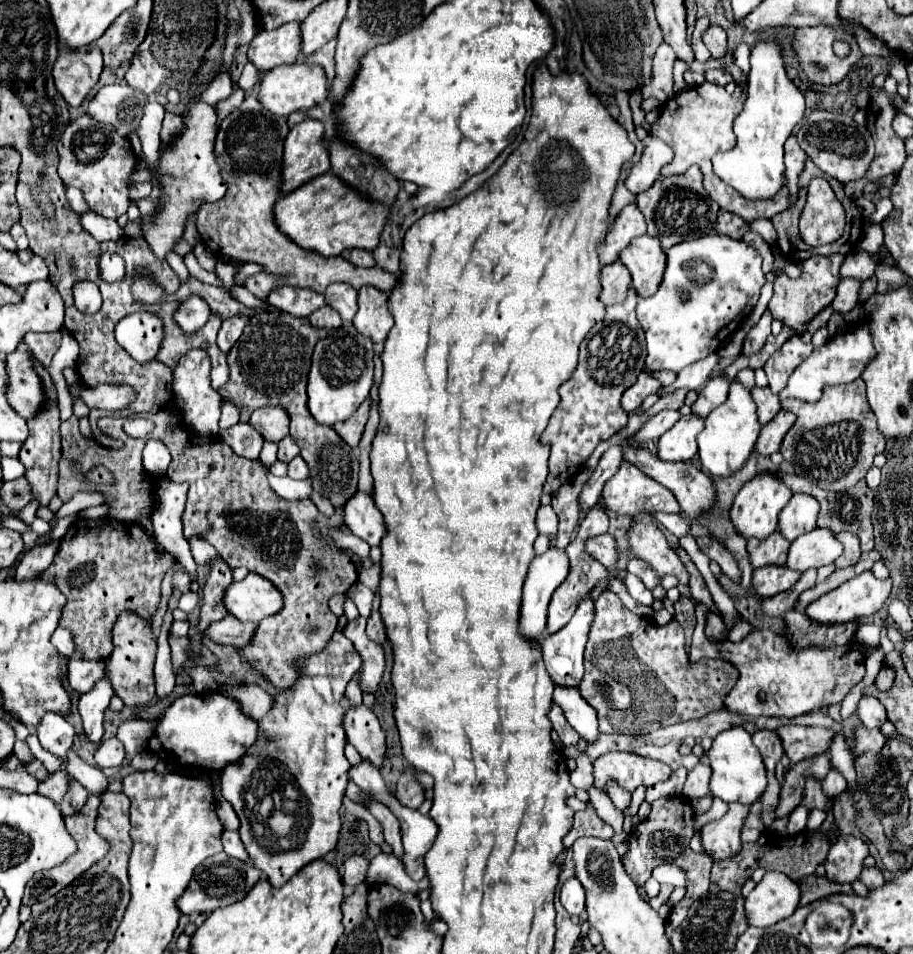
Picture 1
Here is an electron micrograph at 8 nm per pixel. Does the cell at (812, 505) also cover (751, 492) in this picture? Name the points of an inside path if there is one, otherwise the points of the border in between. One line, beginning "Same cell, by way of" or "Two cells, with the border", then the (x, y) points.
Two cells, with the border (777, 532), (778, 517), (780, 511), (782, 511), (782, 509), (784, 509), (784, 507), (788, 504), (788, 501), (790, 501), (793, 494)

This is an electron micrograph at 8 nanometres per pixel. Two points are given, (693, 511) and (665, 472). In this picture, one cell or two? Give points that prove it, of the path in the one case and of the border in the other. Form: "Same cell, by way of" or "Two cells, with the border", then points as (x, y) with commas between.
Same cell, by way of (683, 489)

